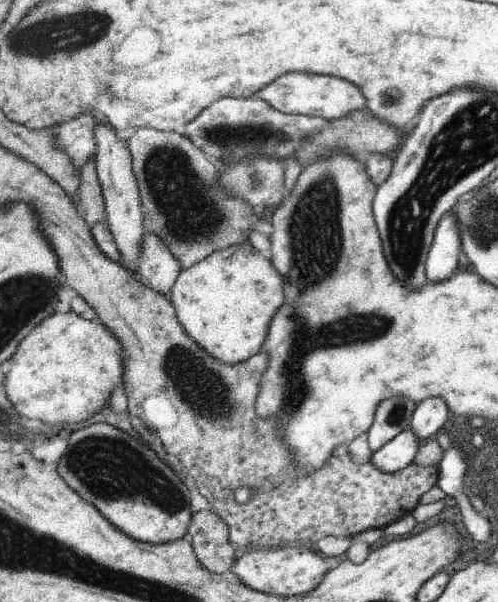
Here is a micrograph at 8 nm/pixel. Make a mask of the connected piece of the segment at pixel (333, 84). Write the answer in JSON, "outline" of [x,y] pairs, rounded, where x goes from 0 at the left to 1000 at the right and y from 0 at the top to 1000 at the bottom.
{"outline":[[[572,121],[556,128],[544,141],[524,148],[520,163],[536,168],[552,183],[580,191],[614,191],[620,194],[645,194],[653,201],[689,198],[693,191],[717,184],[717,181],[741,183],[737,164],[725,154],[725,148],[693,131],[669,126],[614,123],[614,121]]]}

